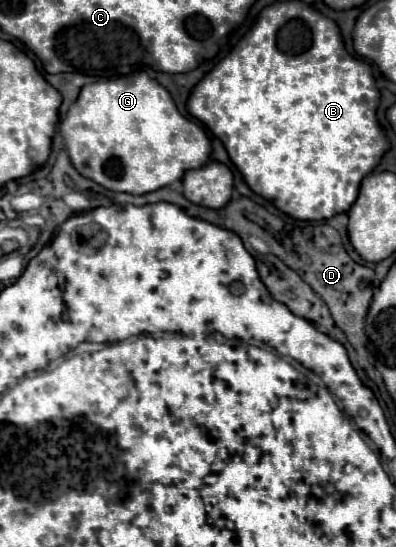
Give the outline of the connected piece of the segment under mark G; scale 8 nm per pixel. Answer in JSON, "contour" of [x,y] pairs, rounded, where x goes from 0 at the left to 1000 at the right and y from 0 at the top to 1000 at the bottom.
{"contour":[[[366,130],[290,144],[253,144],[215,155],[194,185],[174,196],[169,214],[154,221],[149,243],[164,258],[179,298],[210,324],[235,327],[275,349],[311,349],[331,356],[381,353],[442,331],[457,331],[467,313],[513,305],[533,283],[533,258],[518,236],[462,214],[447,203],[427,166],[381,144]]]}

